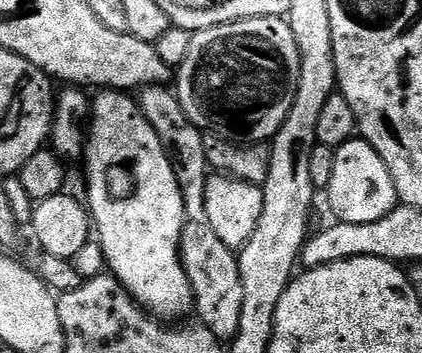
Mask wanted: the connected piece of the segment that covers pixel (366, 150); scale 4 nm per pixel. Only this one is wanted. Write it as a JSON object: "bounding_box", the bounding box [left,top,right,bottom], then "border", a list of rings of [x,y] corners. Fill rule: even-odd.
{"bounding_box":[328,139,400,223],"border":[[[355,139],[339,145],[334,150],[336,168],[332,170],[332,183],[328,190],[330,209],[335,218],[344,223],[376,223],[376,219],[384,219],[393,209],[397,209],[400,202],[398,192],[392,183],[392,175],[376,155],[376,151],[368,142]]]}

